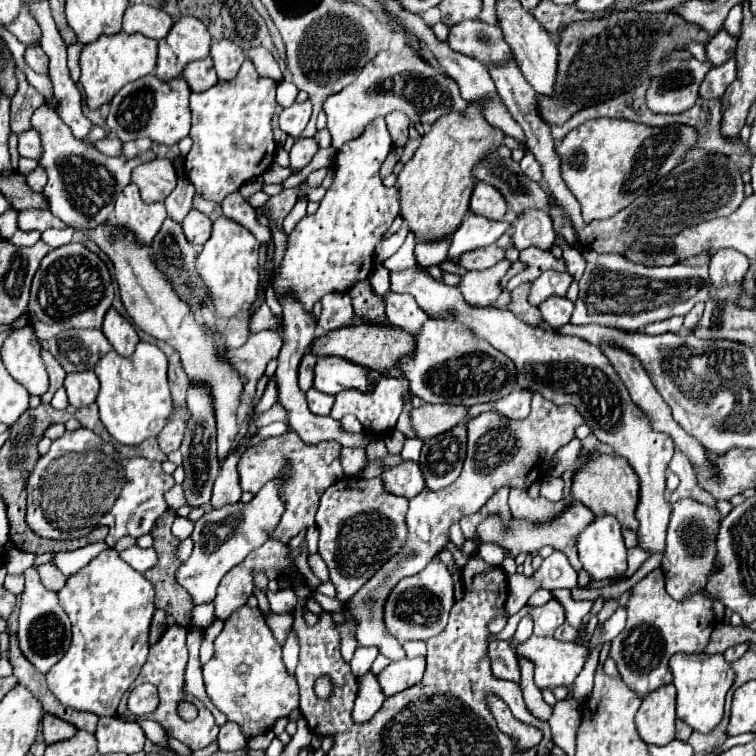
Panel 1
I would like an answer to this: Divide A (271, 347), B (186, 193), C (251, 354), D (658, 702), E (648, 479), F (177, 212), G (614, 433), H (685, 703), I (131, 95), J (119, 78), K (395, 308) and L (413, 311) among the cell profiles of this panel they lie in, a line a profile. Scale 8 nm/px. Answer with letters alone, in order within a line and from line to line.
A C
B F
D
E G
H
I
J
K L

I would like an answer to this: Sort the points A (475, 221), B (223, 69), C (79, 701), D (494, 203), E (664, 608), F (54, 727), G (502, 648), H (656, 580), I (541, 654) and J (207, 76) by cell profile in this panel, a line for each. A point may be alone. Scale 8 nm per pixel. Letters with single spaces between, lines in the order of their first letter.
A
B
C
D
E H
F
G
I
J

